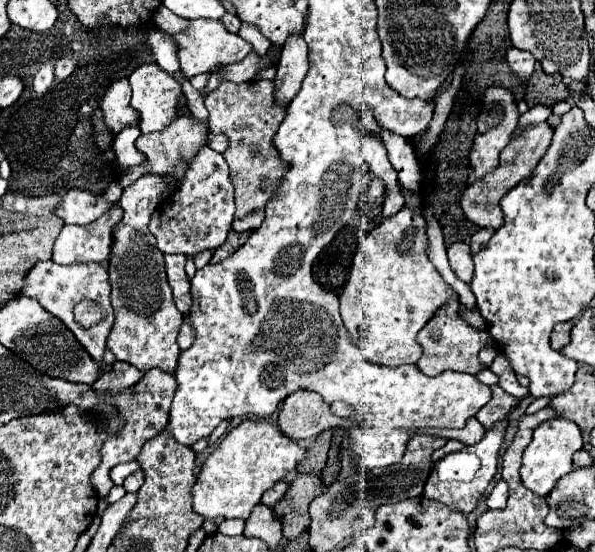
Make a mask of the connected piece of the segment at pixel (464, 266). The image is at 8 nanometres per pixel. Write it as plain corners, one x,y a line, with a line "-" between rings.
453,243
447,253
449,253
449,263
451,263
453,273
461,281
469,283
473,279
473,259
471,259
473,255
471,255
469,245
467,243

